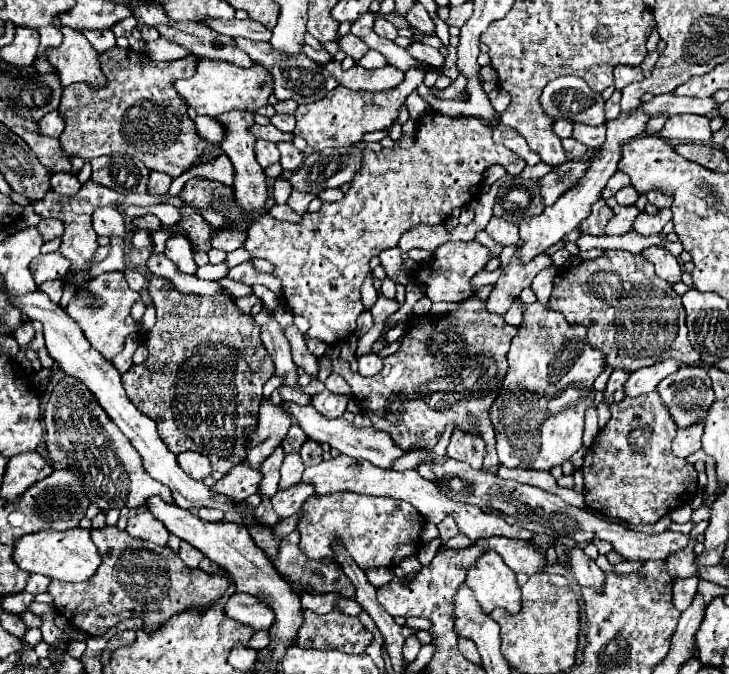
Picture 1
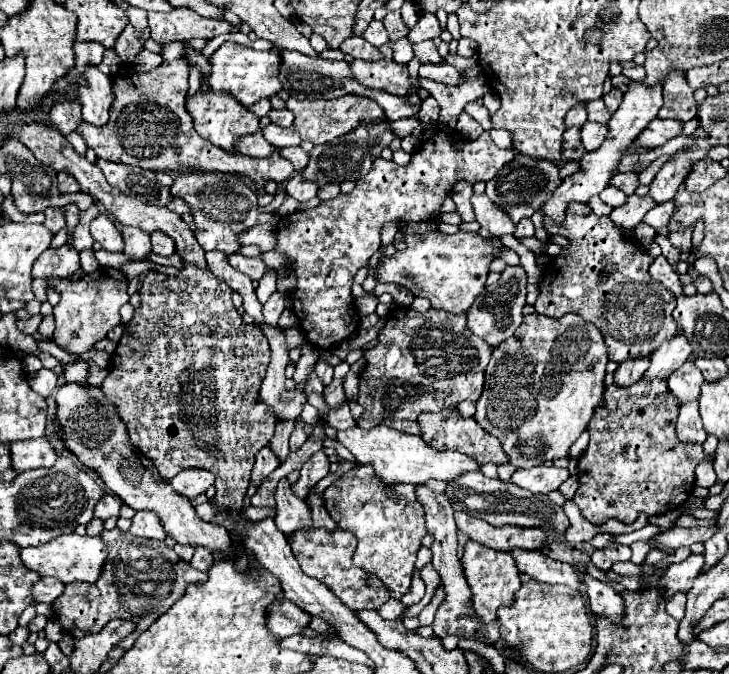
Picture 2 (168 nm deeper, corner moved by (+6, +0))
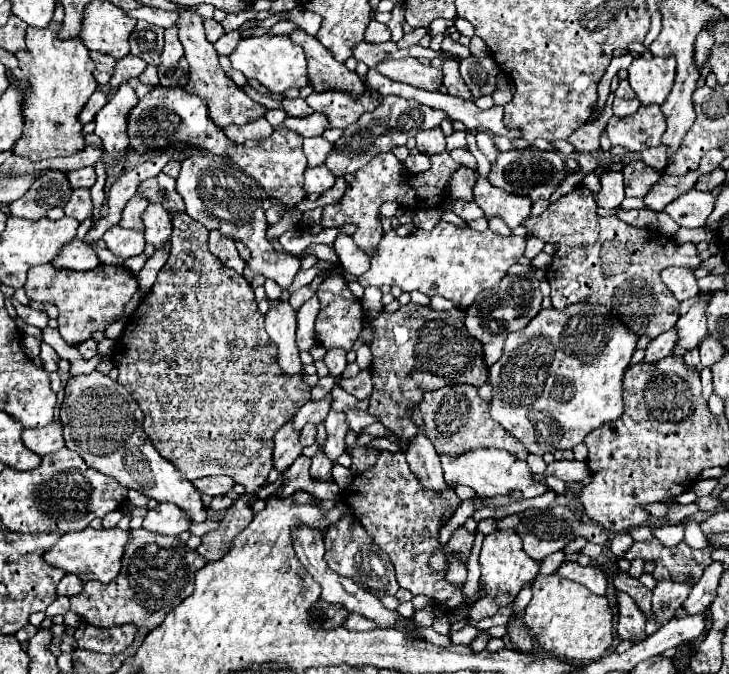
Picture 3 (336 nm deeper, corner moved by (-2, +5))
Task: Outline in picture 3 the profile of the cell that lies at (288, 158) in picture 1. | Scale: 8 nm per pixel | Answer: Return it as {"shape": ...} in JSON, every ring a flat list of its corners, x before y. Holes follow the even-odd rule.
{"shape":[[311,137,311,139,305,139,305,143,303,143,303,151,307,155,309,167,323,165,327,159,327,153,331,153,331,149,333,149,333,145,329,141,325,141,323,137]]}

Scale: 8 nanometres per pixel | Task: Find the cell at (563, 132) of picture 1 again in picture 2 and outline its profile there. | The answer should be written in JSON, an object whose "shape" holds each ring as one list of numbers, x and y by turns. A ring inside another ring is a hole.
{"shape":[[577,104,577,108,571,108,565,116,565,126,571,128,571,126,583,126,587,122,587,112,583,108,583,104]]}

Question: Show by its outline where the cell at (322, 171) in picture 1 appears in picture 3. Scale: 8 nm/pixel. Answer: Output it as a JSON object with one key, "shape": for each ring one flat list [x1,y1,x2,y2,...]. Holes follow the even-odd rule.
{"shape":[[383,97,379,107,363,113,363,117,349,125,341,139,335,143,333,153,327,157,325,165,331,169,335,177,343,177,349,173,359,171,363,165,367,165,377,153,391,151,397,145,405,145,407,139,415,137,417,131,421,129,433,129,441,125,441,121,447,119,445,113,439,113,439,109,431,109,425,105,419,105,413,99,403,99,403,97]]}

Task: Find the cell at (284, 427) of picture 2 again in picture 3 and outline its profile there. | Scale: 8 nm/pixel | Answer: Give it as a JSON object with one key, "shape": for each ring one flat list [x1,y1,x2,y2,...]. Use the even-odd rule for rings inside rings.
{"shape":[[327,395,325,399,321,399,321,401,307,401,297,413,295,413,295,417,293,417,293,425,295,425,295,429,303,429,303,425,307,425,307,423,323,423,325,421,325,417,327,417,327,413,329,413,329,409,331,409,331,395]]}

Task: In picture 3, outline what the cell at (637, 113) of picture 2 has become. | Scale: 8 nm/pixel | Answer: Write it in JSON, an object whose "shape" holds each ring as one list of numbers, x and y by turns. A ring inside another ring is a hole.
{"shape":[[635,57,629,71,629,83,643,105,661,105,675,79,675,57]]}

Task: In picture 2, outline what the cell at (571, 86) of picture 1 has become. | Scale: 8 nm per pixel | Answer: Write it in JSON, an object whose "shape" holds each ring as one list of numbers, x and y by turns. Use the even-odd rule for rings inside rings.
{"shape":[[591,100,591,102,583,102,587,106,587,120,591,122,599,122,599,124,605,124,609,118,611,118,611,112,607,112,603,100]]}

